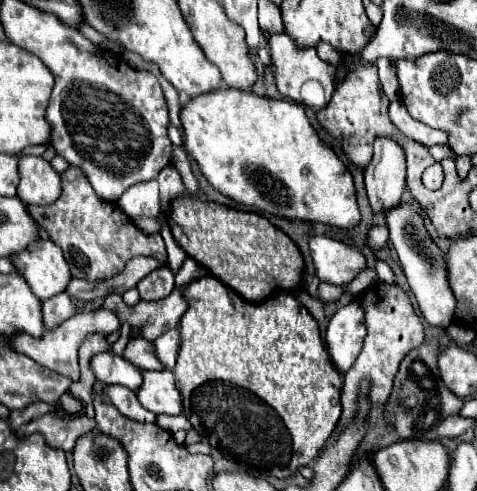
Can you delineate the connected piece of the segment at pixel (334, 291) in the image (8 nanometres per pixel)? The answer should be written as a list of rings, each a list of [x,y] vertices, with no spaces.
[[[321,283],[319,289],[317,289],[317,297],[319,297],[319,301],[327,303],[327,301],[333,301],[333,299],[339,299],[343,291],[345,291],[345,285],[337,287],[337,285],[323,285]]]

